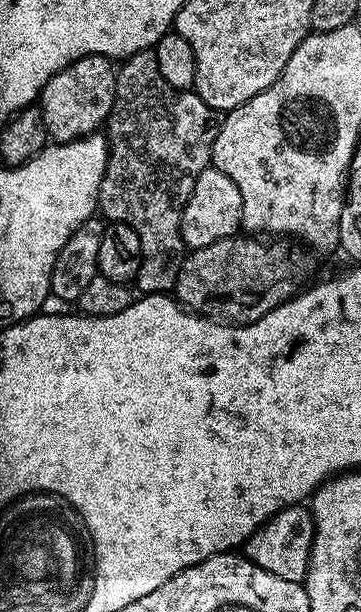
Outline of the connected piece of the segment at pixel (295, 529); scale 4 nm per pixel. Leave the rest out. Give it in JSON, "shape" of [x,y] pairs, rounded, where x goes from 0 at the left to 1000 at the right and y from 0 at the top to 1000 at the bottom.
{"shape":[[[825,820],[776,824],[748,835],[704,861],[651,884],[645,905],[679,917],[701,917],[723,923],[745,936],[767,936],[778,943],[828,946],[848,930],[850,913],[861,907],[861,837],[848,827],[825,828]]]}

